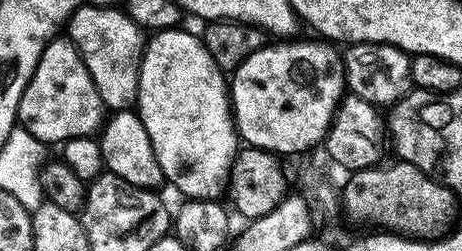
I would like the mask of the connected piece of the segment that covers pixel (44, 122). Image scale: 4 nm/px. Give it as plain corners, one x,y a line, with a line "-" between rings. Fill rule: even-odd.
56,36
47,43
41,52
41,60
37,60
37,68
21,96
18,125
27,130
44,144
62,144
71,138
85,138
94,135
105,121
105,107
97,92
97,84
93,84
93,76
89,76
89,68
85,68
79,49
72,44
70,37

